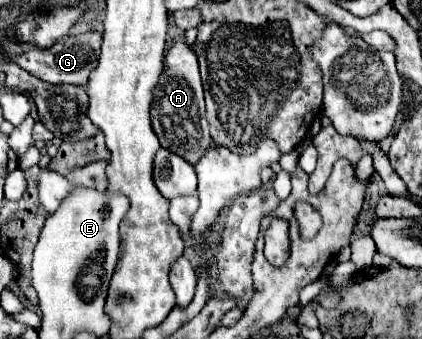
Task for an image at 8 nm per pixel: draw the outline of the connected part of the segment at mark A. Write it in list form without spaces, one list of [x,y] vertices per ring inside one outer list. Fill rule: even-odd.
[[[175,43],[165,55],[165,69],[161,73],[159,85],[155,87],[151,105],[151,121],[161,147],[183,157],[191,165],[197,165],[199,157],[203,157],[203,153],[211,147],[199,65],[193,49],[187,43]]]

